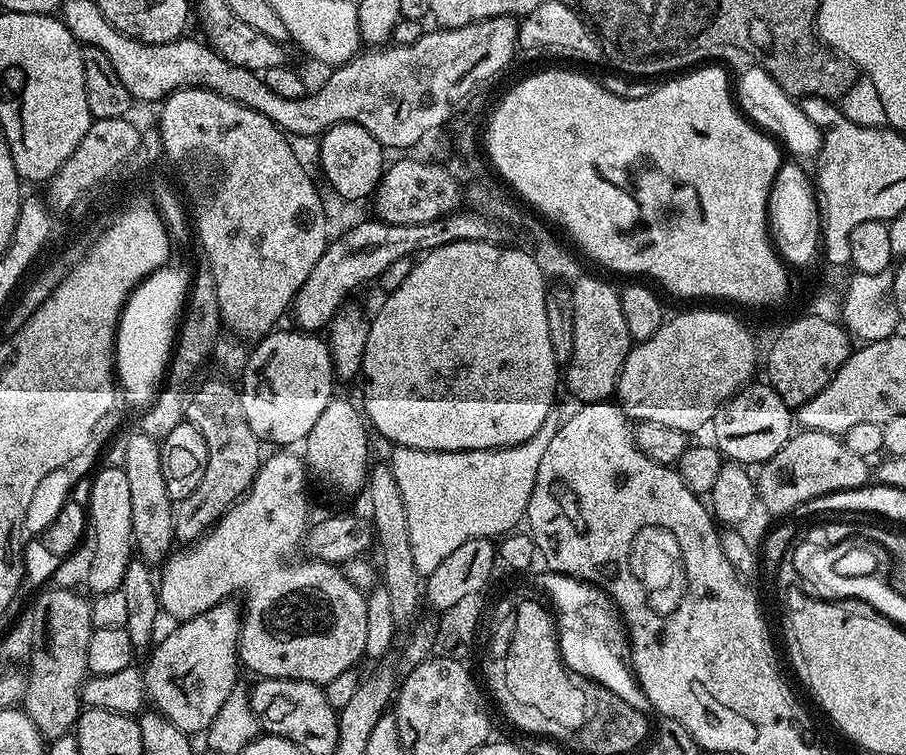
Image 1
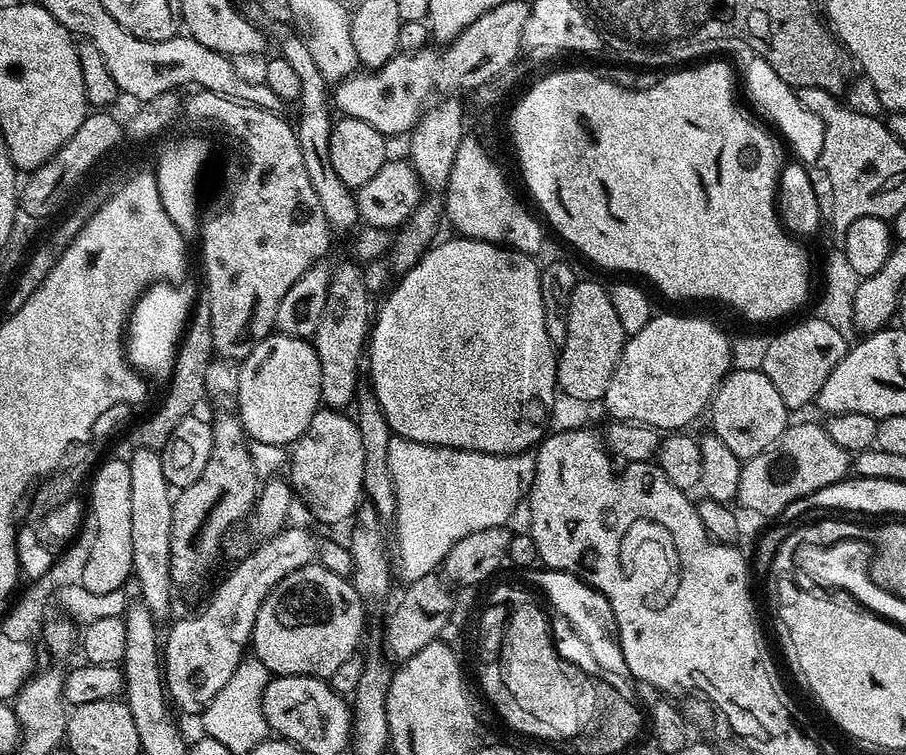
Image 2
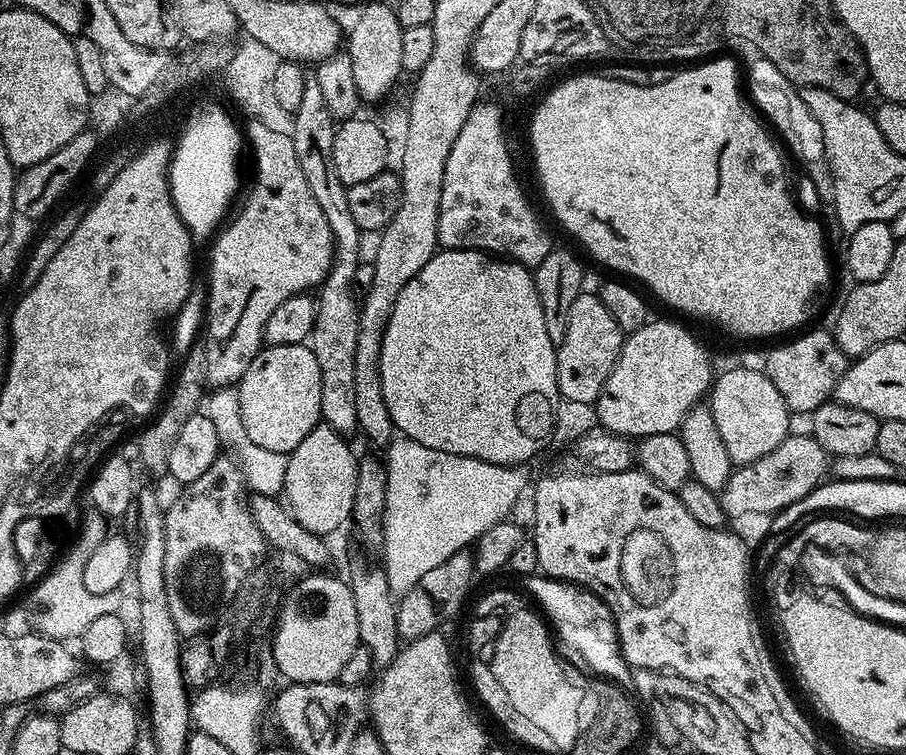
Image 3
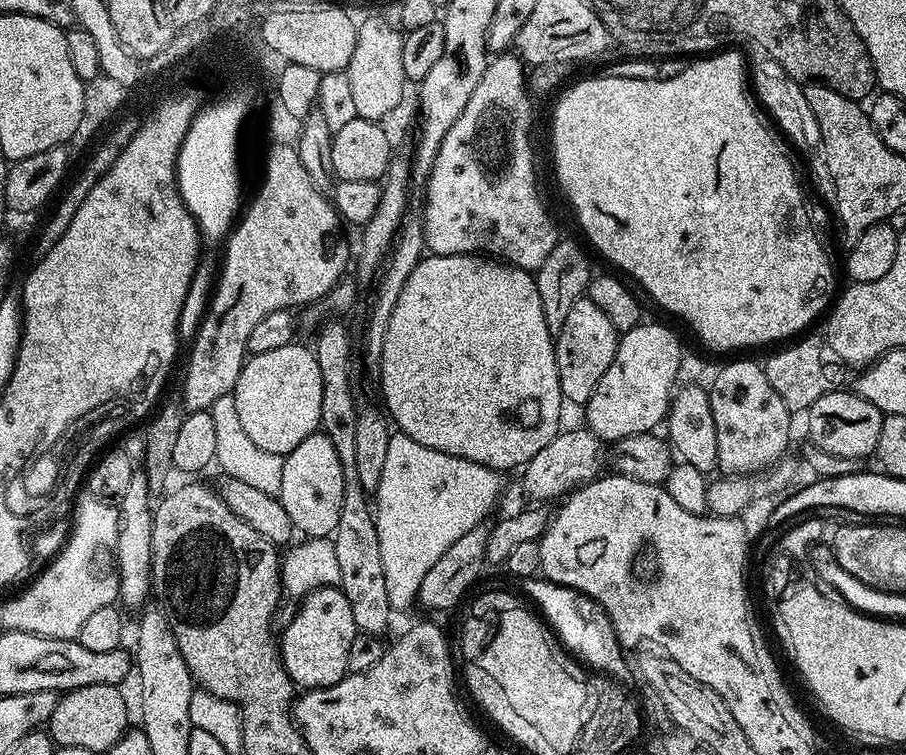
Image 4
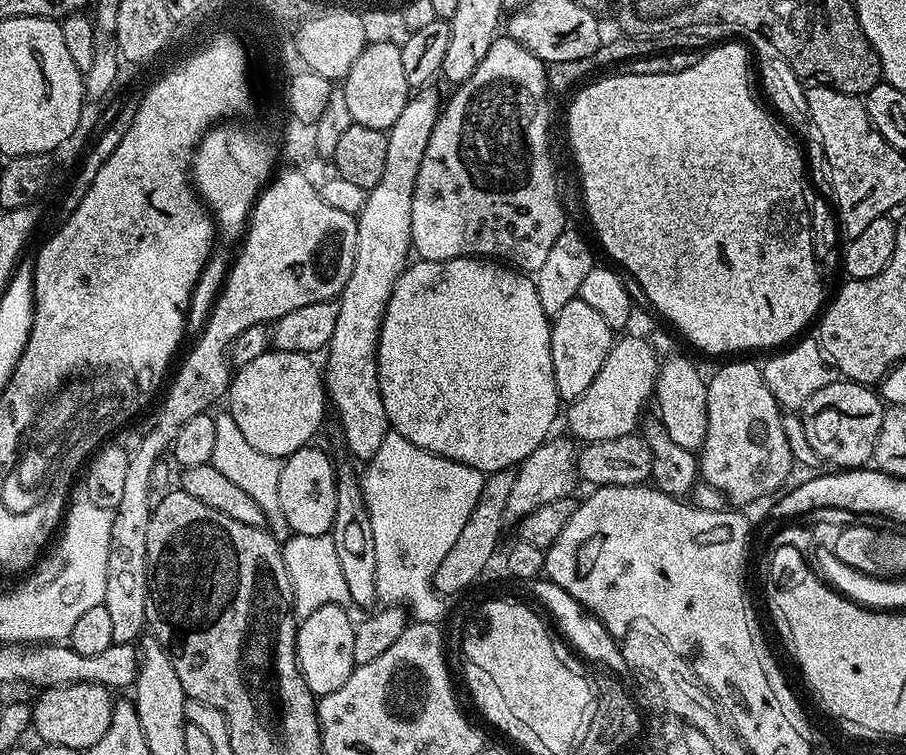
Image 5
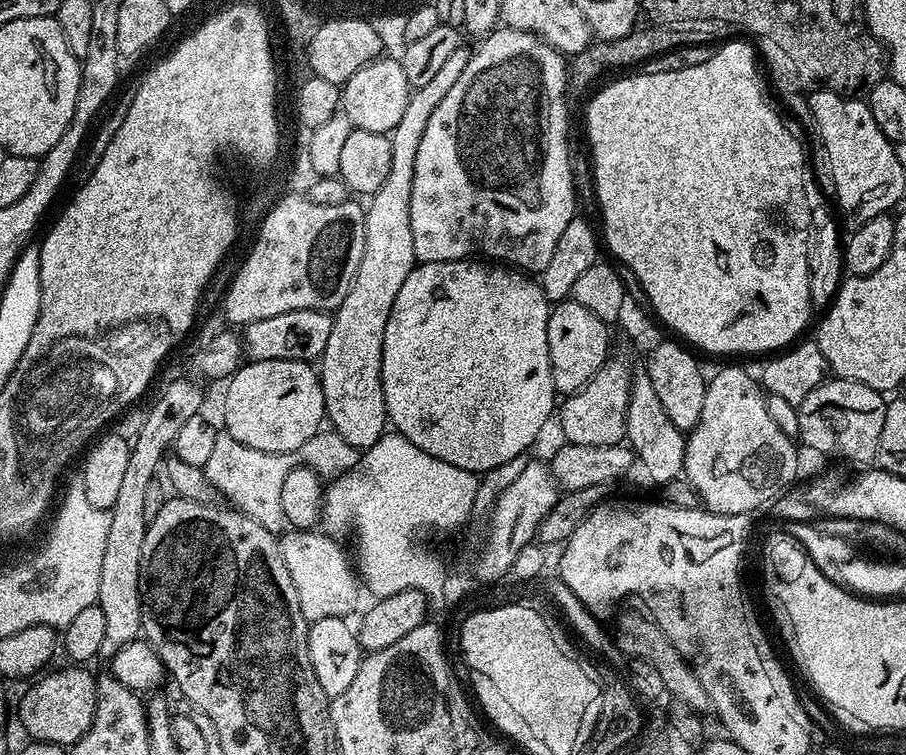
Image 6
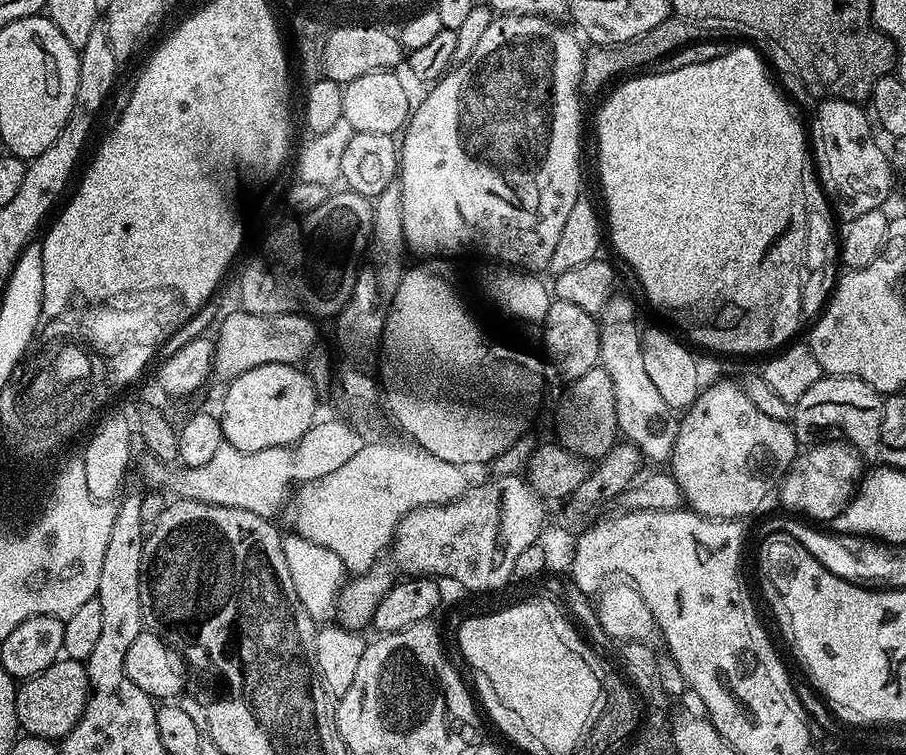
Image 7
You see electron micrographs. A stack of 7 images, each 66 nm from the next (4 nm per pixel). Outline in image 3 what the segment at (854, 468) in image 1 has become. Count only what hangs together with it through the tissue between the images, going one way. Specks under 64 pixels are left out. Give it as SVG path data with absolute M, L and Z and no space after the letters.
M790 434L770 454L754 463L737 467L726 486L718 494L725 517L734 519L749 511L773 515L784 507L809 494L825 479L830 468L830 458L810 434Z

